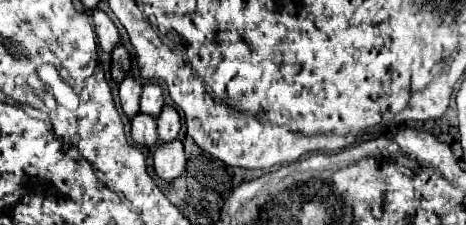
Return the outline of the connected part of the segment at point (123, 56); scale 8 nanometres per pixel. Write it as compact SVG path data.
M119 44L117 50L113 50L111 58L113 58L113 64L111 64L111 78L119 84L119 82L127 76L127 72L131 70L131 58L129 58L129 52L125 50L123 44Z

